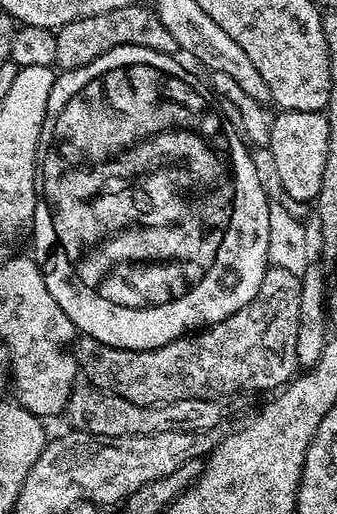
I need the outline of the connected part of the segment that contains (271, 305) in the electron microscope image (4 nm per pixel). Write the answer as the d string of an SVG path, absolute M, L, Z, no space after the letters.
M273 266L267 267L264 282L260 282L260 290L256 290L256 298L252 298L248 306L236 310L236 314L224 318L219 324L211 324L159 348L117 348L104 342L96 342L91 336L79 335L72 348L74 359L78 362L78 371L83 377L87 376L90 379L87 381L99 392L119 396L145 408L149 404L167 404L184 398L222 402L225 401L225 396L234 396L237 392L281 389L290 383L299 367L296 358L296 330L300 318L301 289L302 282L296 274Z

